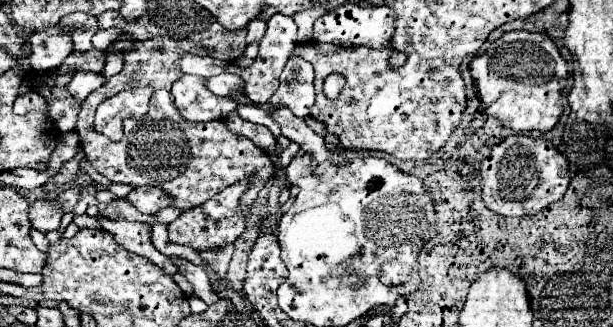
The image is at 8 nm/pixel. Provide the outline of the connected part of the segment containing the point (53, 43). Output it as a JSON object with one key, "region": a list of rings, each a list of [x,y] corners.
{"region":[[[53,25],[45,31],[33,33],[29,37],[29,43],[33,47],[33,53],[29,59],[25,59],[21,65],[25,71],[47,71],[59,67],[71,53],[73,53],[73,41],[67,29]]]}

